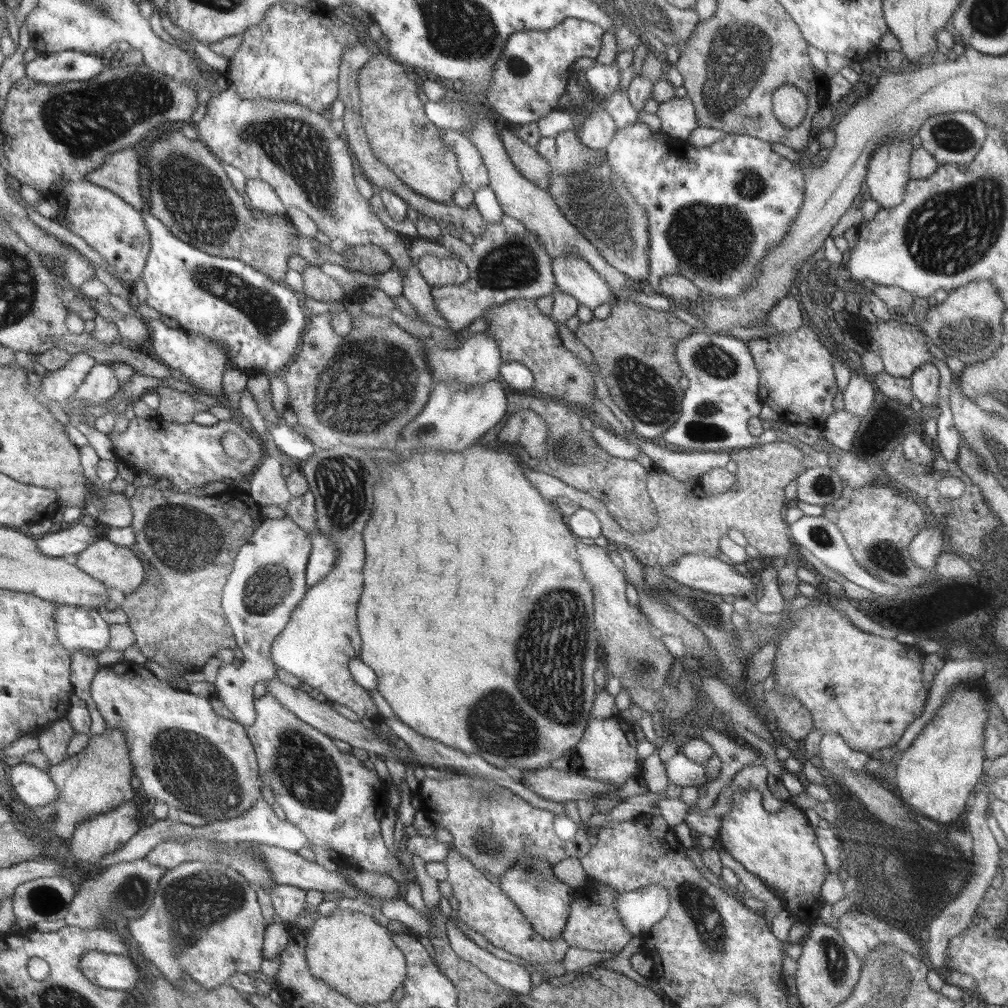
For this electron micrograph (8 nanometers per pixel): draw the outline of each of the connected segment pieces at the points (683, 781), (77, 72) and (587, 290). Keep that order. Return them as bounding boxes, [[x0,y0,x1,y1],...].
[[666,752,706,786],[25,50,110,84],[553,253,620,310]]

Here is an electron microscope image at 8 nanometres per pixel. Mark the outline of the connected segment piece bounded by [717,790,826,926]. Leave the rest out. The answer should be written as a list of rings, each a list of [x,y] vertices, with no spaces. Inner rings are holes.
[[[735,790],[731,797],[731,808],[721,817],[721,828],[718,840],[721,846],[736,860],[740,862],[748,872],[758,876],[768,888],[784,903],[783,909],[790,912],[797,922],[803,922],[806,926],[816,922],[818,908],[816,902],[825,904],[823,900],[824,880],[824,856],[814,836],[814,828],[810,826],[808,818],[793,800],[784,801],[784,806],[779,812],[770,814],[762,805],[762,794],[758,790]]]

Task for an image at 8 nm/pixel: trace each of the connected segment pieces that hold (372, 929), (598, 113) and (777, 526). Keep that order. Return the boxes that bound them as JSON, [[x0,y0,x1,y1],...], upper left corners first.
[[304,909,406,1004],[578,109,619,150],[526,442,806,566]]

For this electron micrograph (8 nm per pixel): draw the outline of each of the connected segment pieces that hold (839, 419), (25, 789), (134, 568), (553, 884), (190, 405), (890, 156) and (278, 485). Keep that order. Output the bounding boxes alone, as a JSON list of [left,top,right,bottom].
[[822,409,863,451],[7,762,57,808],[73,537,146,595],[498,856,579,939],[154,386,206,424],[867,140,912,209],[248,454,291,510]]

